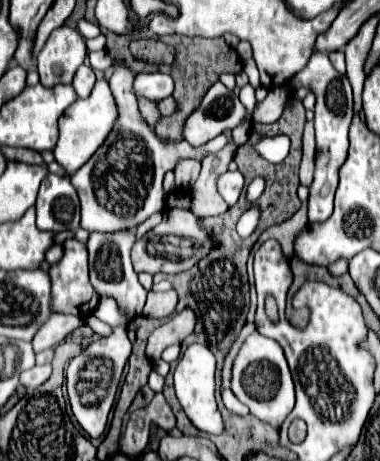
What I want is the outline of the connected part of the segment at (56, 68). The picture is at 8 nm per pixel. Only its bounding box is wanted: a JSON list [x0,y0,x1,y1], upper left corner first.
[37,26,87,86]

